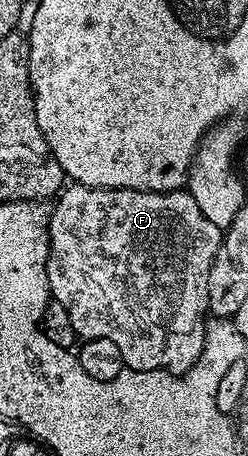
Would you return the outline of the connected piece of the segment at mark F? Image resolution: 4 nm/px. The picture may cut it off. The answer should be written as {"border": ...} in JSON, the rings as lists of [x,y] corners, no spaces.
{"border":[[[70,184],[57,195],[50,212],[50,251],[48,252],[48,288],[53,301],[64,304],[72,320],[72,328],[79,339],[103,338],[112,340],[120,348],[122,365],[128,370],[168,370],[181,375],[198,361],[200,352],[206,343],[206,323],[210,301],[208,300],[208,272],[222,243],[223,231],[212,224],[200,212],[196,200],[185,189],[172,192],[144,192],[143,190],[105,190],[91,186]]]}

